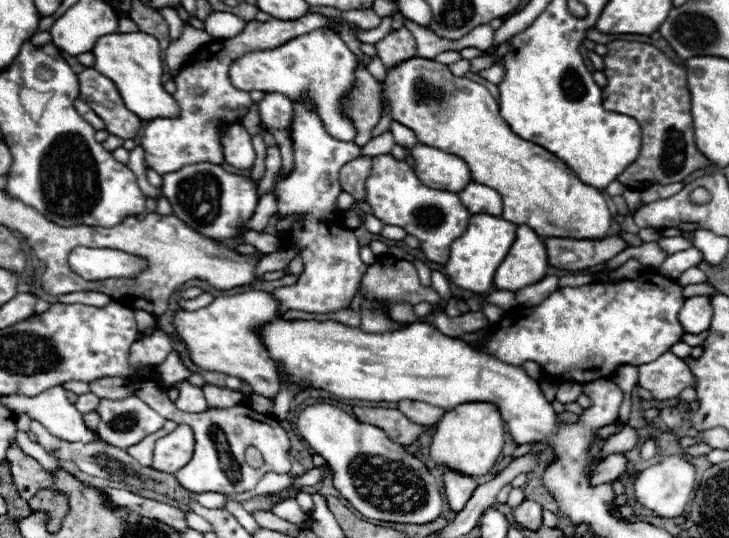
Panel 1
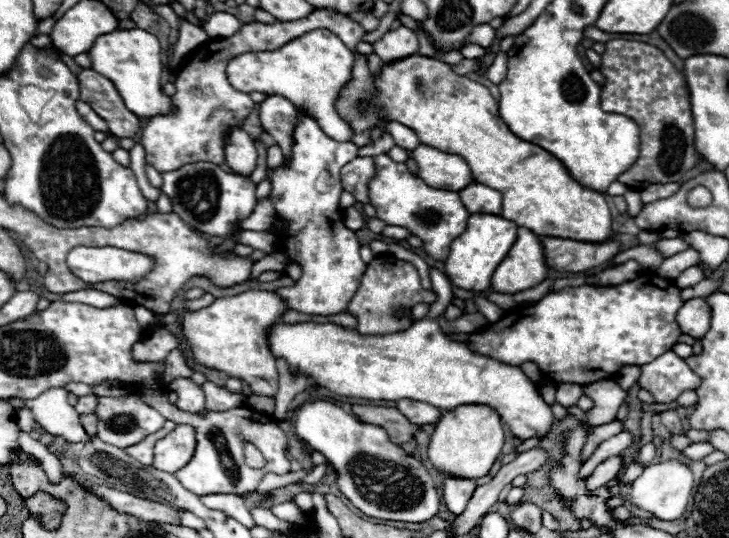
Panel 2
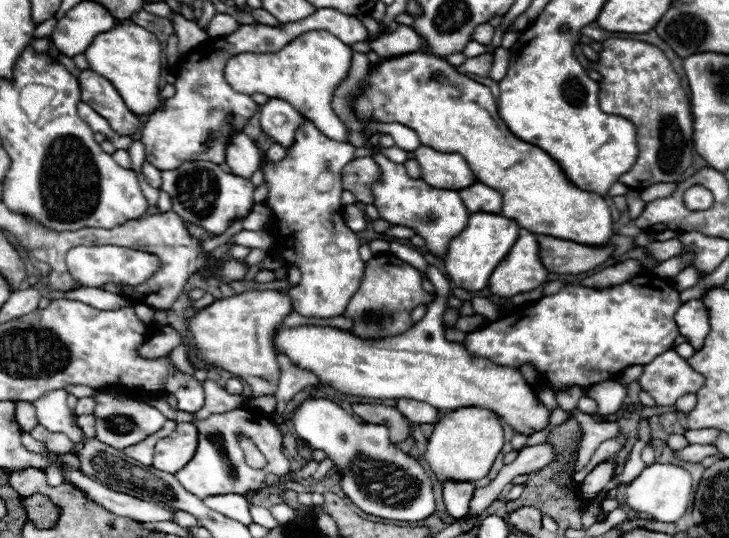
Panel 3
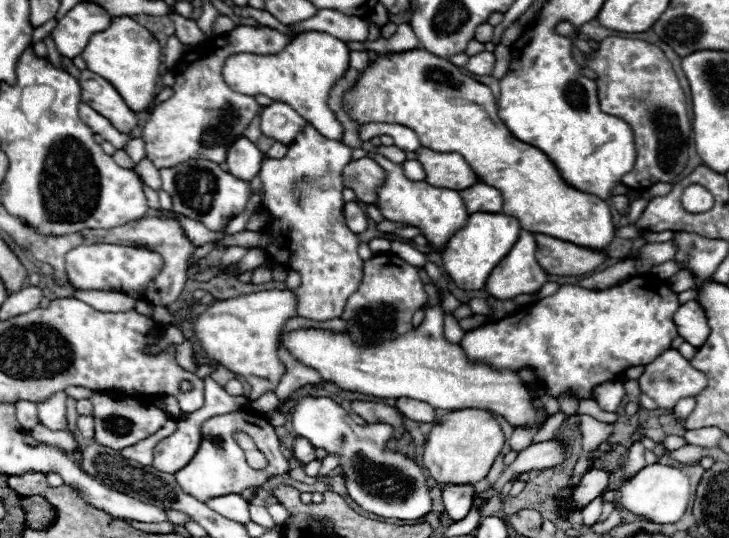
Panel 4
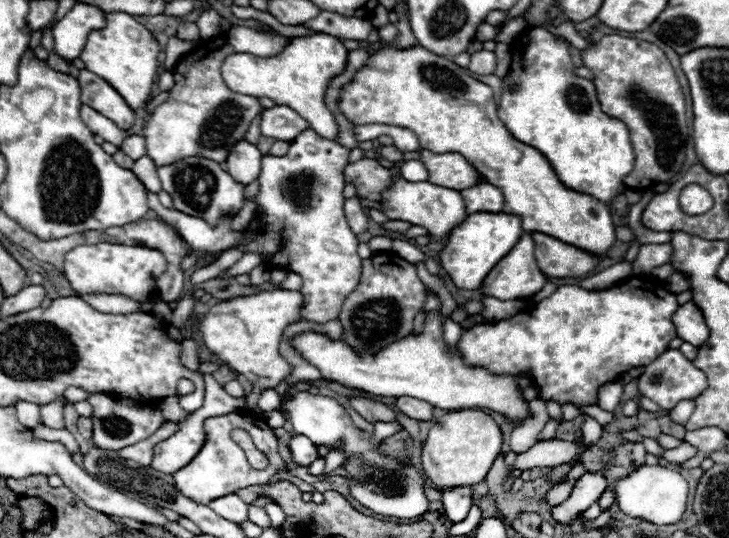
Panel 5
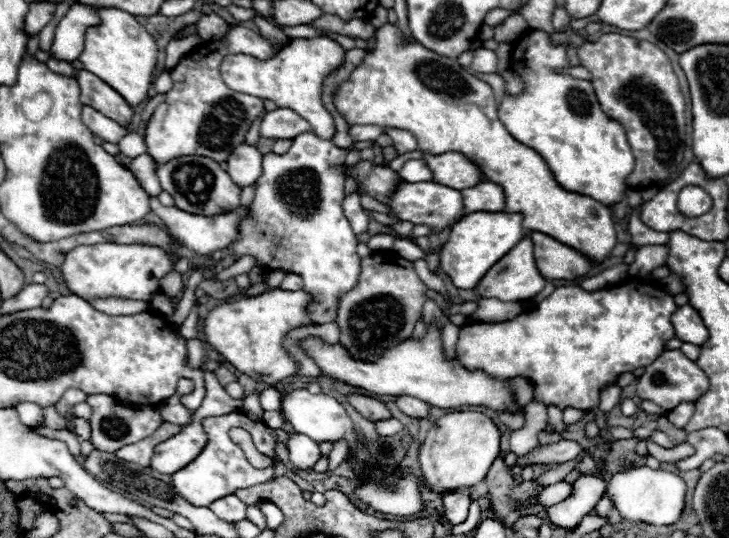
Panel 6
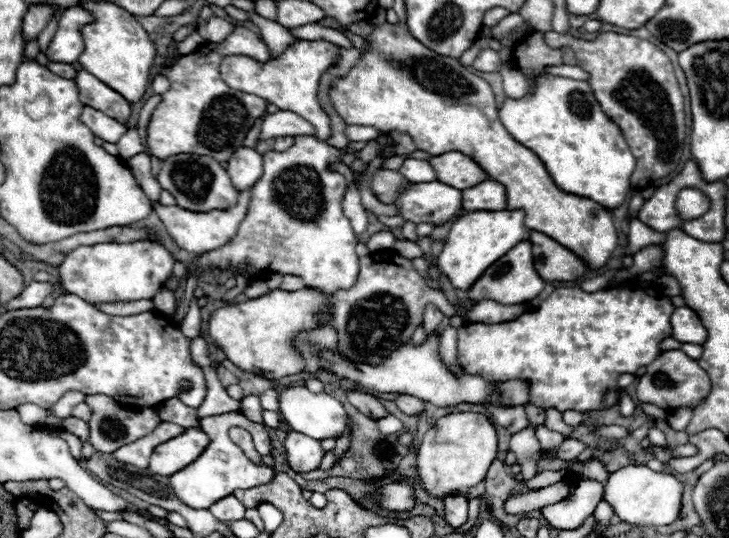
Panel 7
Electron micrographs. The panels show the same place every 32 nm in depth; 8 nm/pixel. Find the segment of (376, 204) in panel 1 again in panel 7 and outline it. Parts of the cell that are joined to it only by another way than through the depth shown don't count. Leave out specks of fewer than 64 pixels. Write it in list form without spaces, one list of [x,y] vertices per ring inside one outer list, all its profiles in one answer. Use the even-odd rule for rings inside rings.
[[[438,180],[422,182],[404,190],[394,204],[400,210],[400,216],[408,222],[444,224],[462,208],[462,192],[444,186],[444,182]]]

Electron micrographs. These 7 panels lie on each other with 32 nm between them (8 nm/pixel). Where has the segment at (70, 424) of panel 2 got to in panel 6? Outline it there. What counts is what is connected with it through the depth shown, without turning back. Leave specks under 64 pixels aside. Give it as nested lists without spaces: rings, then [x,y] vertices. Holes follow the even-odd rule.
[[[54,406],[44,408],[44,426],[54,428],[54,430],[62,430],[66,426],[66,420],[56,412]]]

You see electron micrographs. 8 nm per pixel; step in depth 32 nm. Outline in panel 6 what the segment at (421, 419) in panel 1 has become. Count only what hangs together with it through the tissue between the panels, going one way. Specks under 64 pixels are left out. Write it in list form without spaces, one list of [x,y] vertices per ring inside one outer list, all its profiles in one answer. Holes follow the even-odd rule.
[[[398,396],[396,406],[412,418],[426,418],[428,416],[428,404],[418,398],[412,398],[412,396]]]

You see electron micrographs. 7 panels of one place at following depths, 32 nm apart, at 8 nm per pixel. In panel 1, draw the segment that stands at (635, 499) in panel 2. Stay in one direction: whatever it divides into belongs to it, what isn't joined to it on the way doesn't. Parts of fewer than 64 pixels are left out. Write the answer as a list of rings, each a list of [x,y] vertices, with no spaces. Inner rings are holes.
[[[670,456],[666,460],[662,460],[660,464],[654,464],[646,470],[642,470],[642,474],[634,480],[632,486],[632,500],[638,502],[640,506],[656,512],[656,516],[660,518],[676,518],[680,516],[690,500],[692,488],[694,488],[694,466],[686,460],[682,460],[680,456]]]

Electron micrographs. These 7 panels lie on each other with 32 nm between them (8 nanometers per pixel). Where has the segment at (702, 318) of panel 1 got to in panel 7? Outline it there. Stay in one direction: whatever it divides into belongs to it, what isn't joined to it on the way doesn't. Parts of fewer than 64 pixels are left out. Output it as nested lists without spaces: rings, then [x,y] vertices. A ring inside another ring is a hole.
[[[688,306],[676,308],[674,314],[670,316],[670,324],[672,324],[672,338],[682,344],[686,344],[686,342],[702,344],[708,336],[700,318]]]

